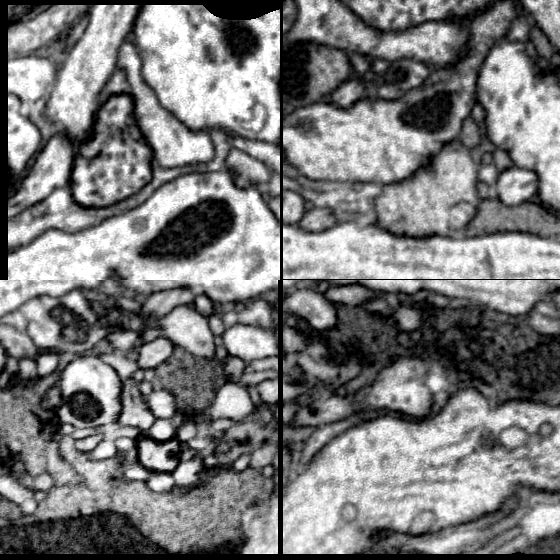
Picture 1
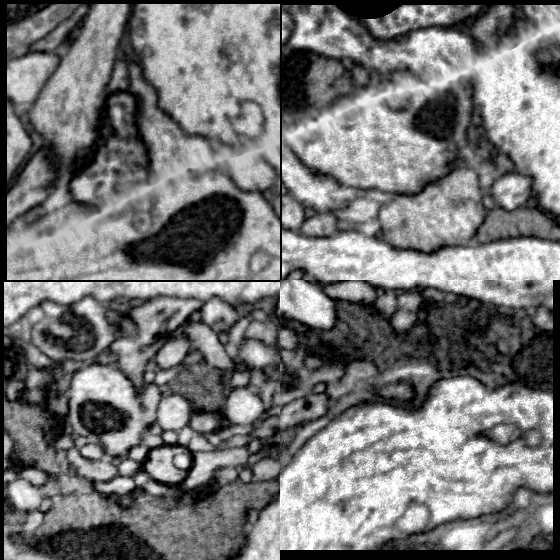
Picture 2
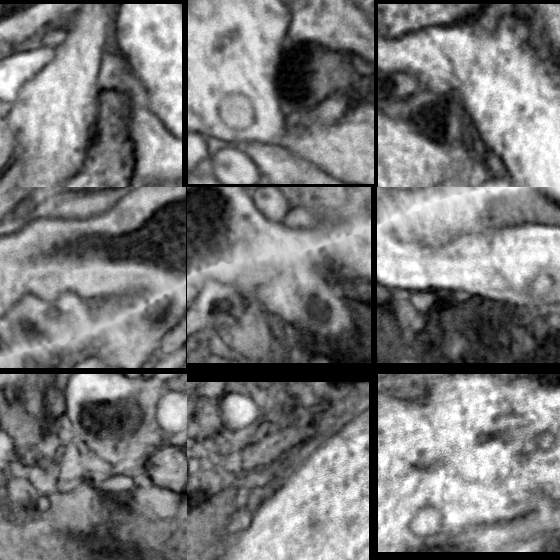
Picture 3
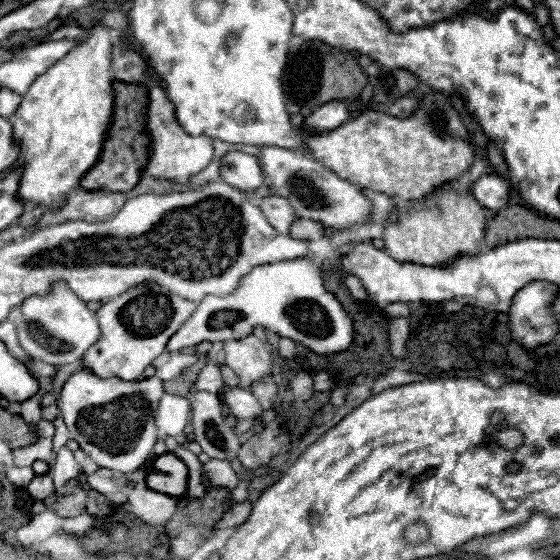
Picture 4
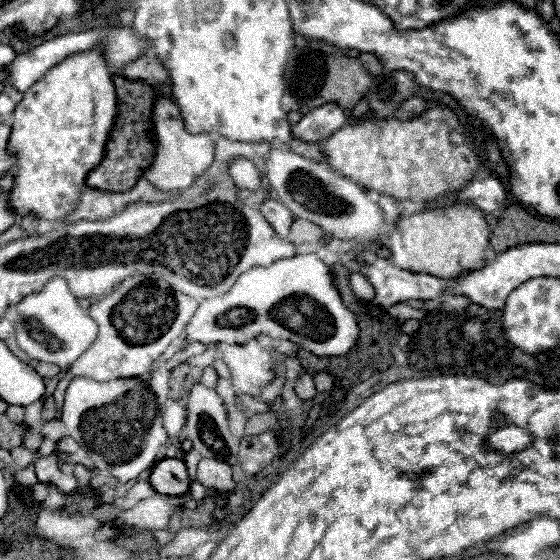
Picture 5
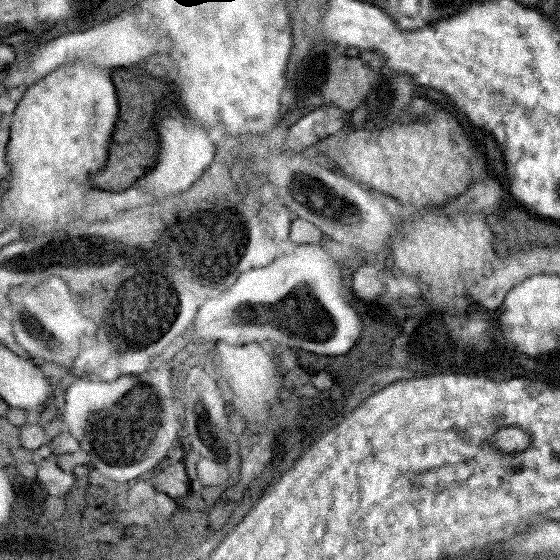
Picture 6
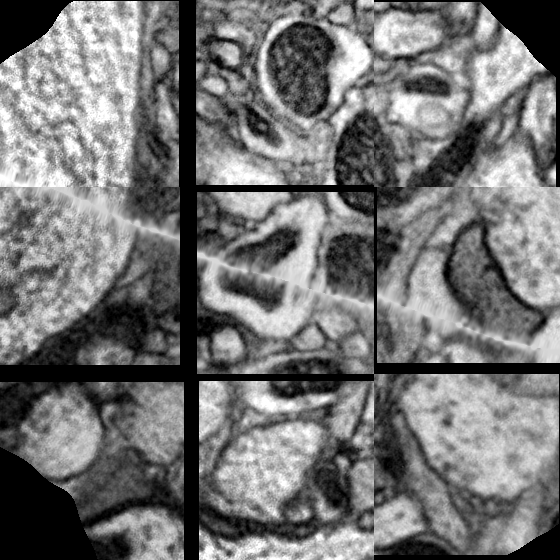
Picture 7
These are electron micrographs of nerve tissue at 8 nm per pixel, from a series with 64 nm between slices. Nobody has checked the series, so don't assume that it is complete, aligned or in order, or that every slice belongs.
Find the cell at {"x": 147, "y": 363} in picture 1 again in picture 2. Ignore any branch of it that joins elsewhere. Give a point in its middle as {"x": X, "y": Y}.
{"x": 174, "y": 352}

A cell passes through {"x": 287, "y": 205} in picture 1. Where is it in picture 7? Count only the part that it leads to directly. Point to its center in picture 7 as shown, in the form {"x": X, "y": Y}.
{"x": 335, "y": 325}

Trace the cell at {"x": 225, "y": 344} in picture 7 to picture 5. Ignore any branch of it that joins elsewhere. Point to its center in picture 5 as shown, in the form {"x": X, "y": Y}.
{"x": 363, "y": 290}

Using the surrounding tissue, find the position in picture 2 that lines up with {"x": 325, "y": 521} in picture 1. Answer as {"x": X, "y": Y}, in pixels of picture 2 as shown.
{"x": 319, "y": 515}

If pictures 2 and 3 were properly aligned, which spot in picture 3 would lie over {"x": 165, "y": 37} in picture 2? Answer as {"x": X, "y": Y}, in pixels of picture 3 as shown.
{"x": 151, "y": 37}

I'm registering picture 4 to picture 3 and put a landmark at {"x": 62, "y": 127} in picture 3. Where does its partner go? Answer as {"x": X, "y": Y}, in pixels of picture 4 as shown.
{"x": 73, "y": 122}

